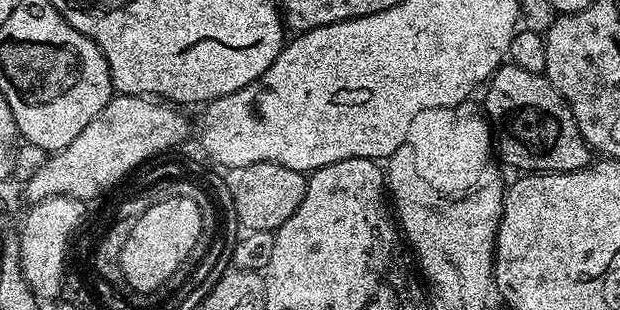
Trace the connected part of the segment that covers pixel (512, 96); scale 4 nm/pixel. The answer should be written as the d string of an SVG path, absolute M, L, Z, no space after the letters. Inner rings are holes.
M503 63L490 76L484 92L486 92L486 110L484 110L484 116L492 126L492 137L496 142L496 157L503 166L511 165L512 168L522 169L518 171L525 171L526 173L571 173L577 169L584 169L587 165L591 164L592 150L590 146L586 144L586 140L580 135L580 127L576 123L572 111L567 107L565 99L554 90L552 83L546 76L540 73L533 73L532 71L524 71L524 67L513 63Z

